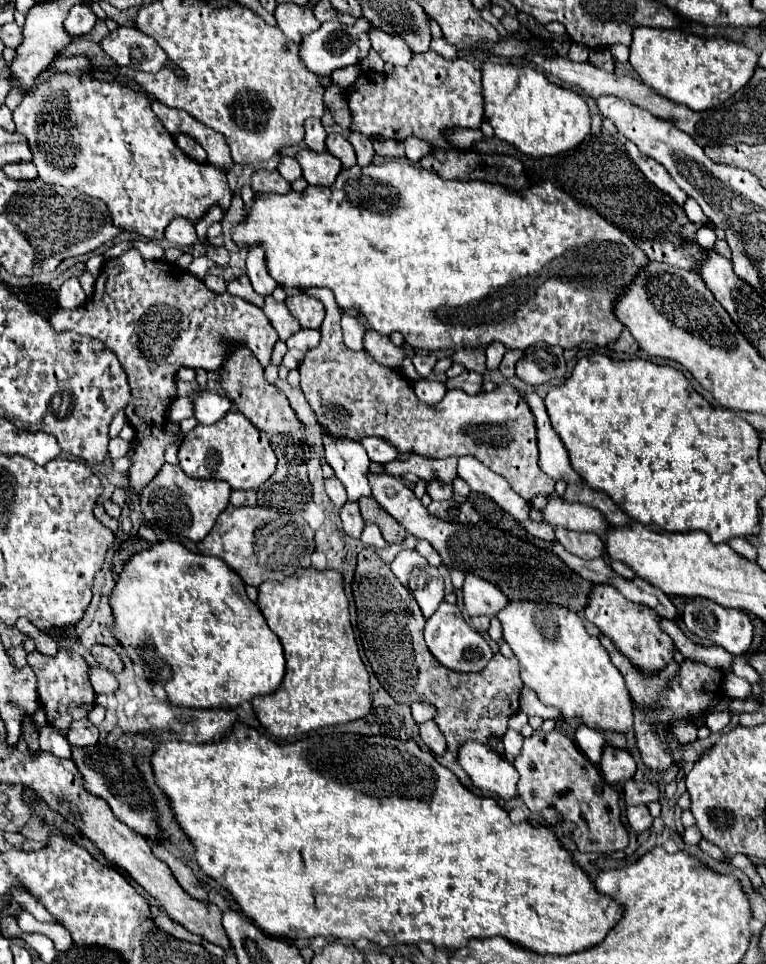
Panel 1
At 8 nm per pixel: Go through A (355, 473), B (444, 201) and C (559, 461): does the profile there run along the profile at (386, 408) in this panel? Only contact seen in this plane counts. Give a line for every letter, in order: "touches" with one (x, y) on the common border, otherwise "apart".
A: touches (337, 436)
B: touches (329, 290)
C: touches (537, 439)

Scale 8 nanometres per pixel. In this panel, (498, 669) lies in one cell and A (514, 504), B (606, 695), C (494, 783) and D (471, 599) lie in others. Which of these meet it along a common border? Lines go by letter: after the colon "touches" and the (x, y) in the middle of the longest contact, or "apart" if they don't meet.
A: apart
B: touches (519, 670)
C: touches (467, 741)
D: apart

